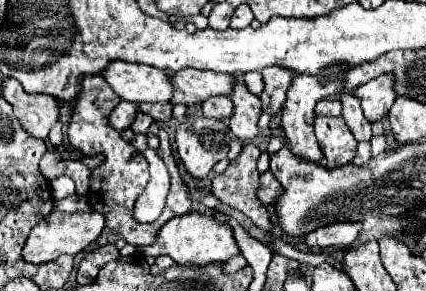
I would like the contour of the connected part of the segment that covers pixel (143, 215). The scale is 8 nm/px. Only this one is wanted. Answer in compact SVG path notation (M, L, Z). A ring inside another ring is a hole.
M147 149L143 151L143 155L149 164L149 183L135 201L133 217L139 223L153 223L161 215L161 209L165 207L165 197L170 189L170 177L157 151Z

